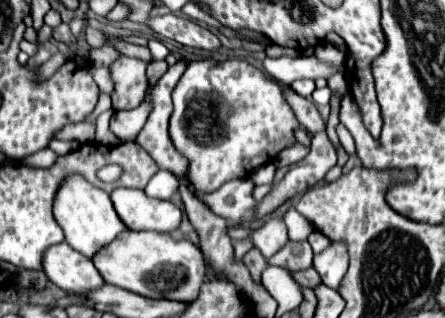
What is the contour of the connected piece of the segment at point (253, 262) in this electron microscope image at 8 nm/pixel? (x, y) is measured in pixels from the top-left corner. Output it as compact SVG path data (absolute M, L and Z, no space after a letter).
M252 248L252 250L250 250L242 260L244 260L244 264L248 266L252 278L258 282L258 280L260 280L260 274L262 274L262 268L268 266L268 262L264 260L264 256L260 256L258 248Z

